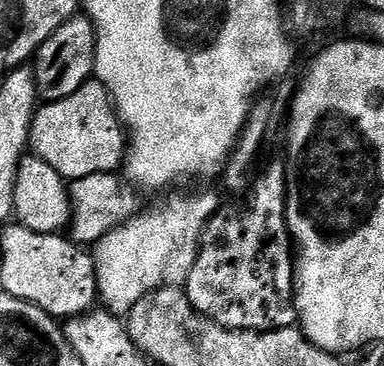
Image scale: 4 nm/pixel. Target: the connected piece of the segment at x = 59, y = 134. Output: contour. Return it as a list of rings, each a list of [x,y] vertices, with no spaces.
[[[88,82],[80,89],[76,89],[72,97],[64,97],[55,103],[43,102],[34,112],[34,124],[30,130],[30,147],[33,154],[48,161],[48,165],[52,165],[52,169],[56,169],[56,173],[60,173],[67,181],[92,177],[92,173],[108,175],[117,172],[123,166],[127,146],[128,136],[122,120],[114,110],[114,100],[110,98],[103,83]]]

